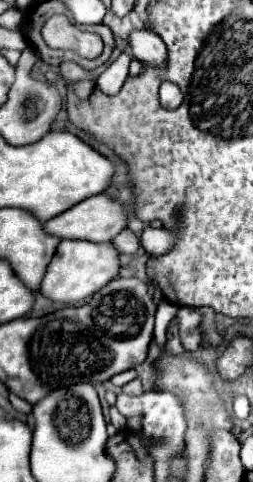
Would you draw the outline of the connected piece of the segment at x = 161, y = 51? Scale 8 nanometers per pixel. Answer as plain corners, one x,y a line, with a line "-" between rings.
149,29
132,32
129,36
129,44
132,55
138,61
142,61
144,65
160,67
162,61
166,61
166,45
164,45
164,41

